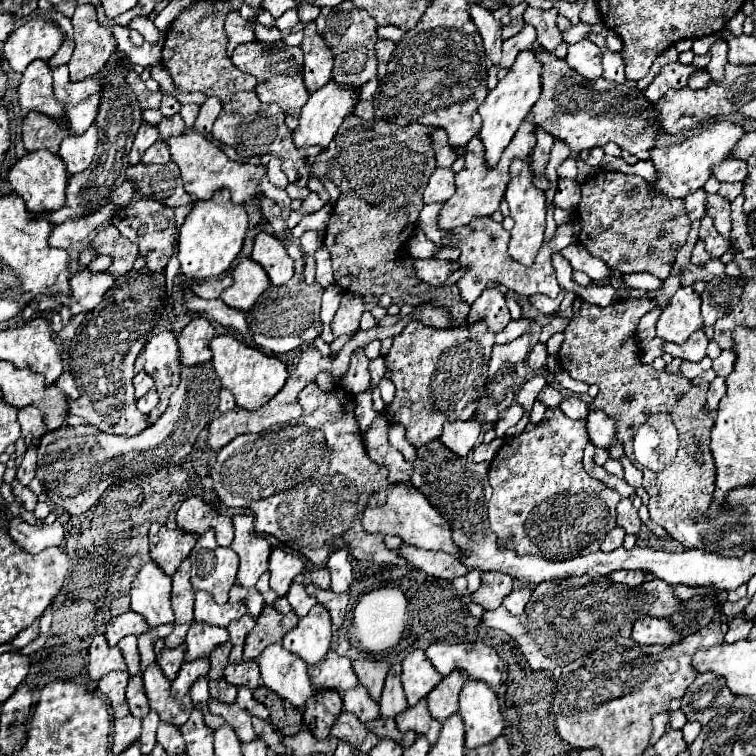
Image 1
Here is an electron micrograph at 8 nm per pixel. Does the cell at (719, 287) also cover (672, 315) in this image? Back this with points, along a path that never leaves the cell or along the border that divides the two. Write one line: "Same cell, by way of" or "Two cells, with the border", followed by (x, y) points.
Two cells, with the border (700, 295), (702, 302), (700, 307), (700, 315), (704, 327)

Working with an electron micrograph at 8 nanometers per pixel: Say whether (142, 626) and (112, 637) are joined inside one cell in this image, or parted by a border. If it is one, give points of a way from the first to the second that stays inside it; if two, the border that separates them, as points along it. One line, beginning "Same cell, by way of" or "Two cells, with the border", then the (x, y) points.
Same cell, by way of (121, 633)

